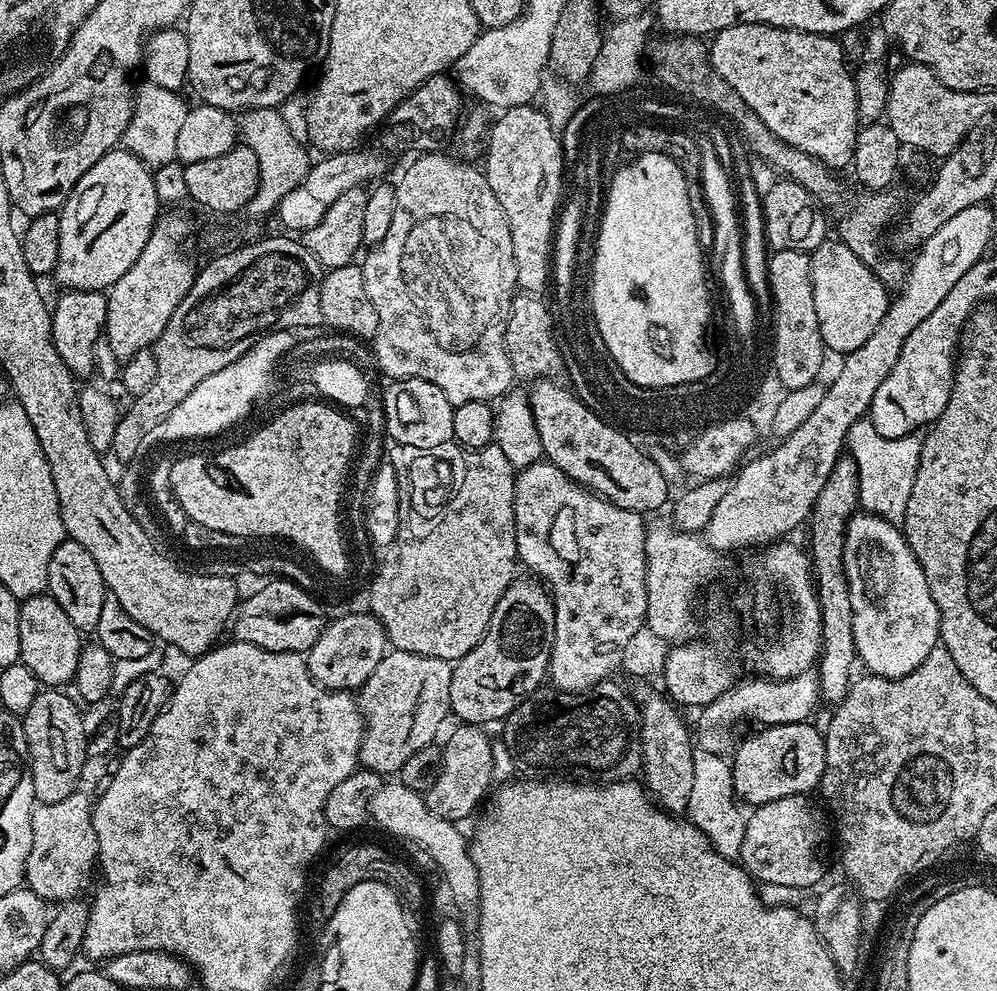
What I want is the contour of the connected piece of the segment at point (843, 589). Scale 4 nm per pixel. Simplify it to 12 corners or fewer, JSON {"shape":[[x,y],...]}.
{"shape":[[841,454],[813,502],[810,559],[824,638],[820,695],[854,679],[854,614],[844,535],[860,503]]}

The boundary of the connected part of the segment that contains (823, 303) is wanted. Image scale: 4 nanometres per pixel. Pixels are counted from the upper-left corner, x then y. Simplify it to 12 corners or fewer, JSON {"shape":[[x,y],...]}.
{"shape":[[839,238],[810,254],[829,353],[866,342],[890,294]]}

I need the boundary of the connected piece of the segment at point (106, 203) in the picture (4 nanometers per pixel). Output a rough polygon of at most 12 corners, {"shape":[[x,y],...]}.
{"shape":[[113,148],[59,209],[54,280],[104,292],[161,212],[149,165]]}

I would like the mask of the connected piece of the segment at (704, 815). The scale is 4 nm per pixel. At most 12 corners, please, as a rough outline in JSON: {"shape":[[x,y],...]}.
{"shape":[[694,750],[686,812],[723,857],[737,859],[746,816],[731,763]]}

